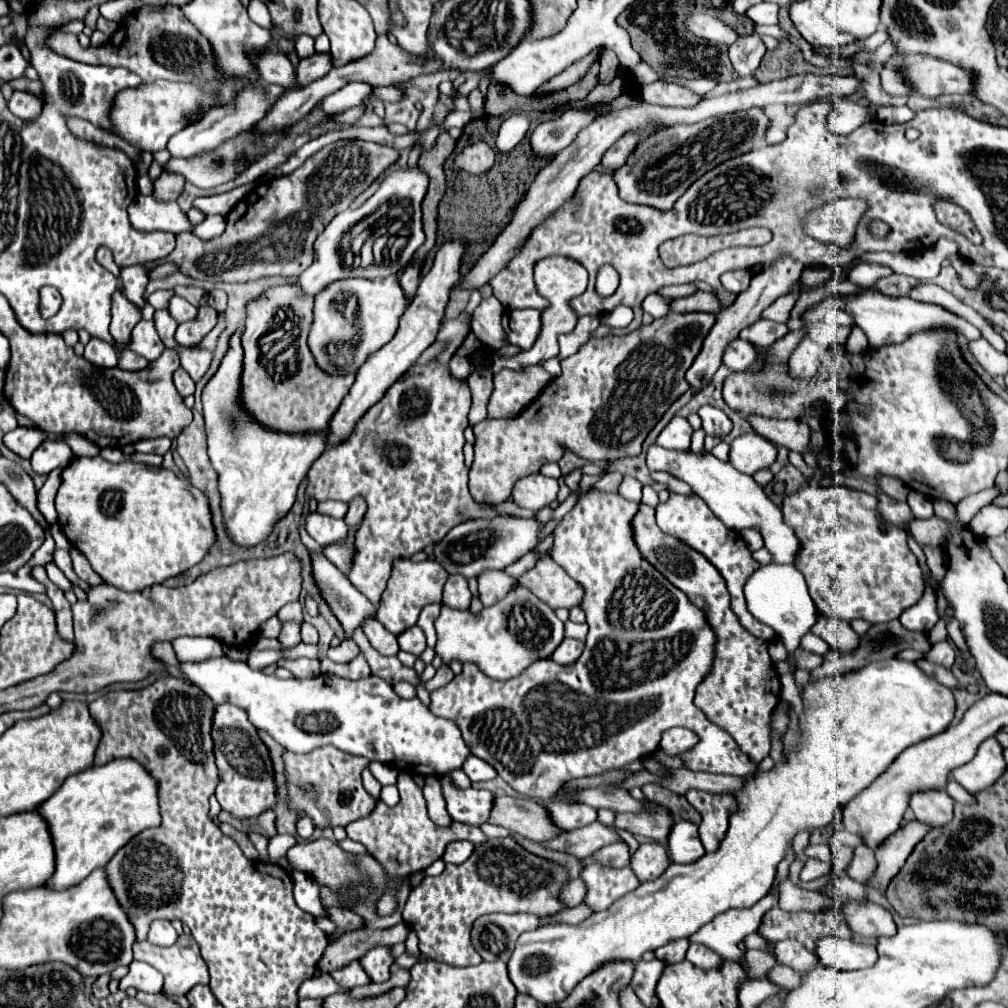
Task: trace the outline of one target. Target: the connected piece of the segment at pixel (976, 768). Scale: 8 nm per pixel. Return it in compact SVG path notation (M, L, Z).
M995 738L985 740L975 758L967 762L965 766L951 772L951 776L967 790L967 792L979 792L987 790L1003 776L1003 770L1007 768L1007 762L1003 758L1003 748L997 744Z

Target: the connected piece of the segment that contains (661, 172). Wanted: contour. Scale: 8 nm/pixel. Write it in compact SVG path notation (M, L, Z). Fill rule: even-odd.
M751 108L735 114L707 118L703 122L689 124L689 126L681 124L681 126L671 126L667 130L665 128L657 130L657 132L653 128L647 128L647 132L627 132L623 138L615 142L615 146L607 150L607 154L603 154L601 166L605 168L605 172L613 172L619 196L625 202L647 204L657 210L671 210L675 200L697 178L713 170L713 166L719 166L729 158L735 158L739 154L759 148L765 140L767 126L769 126L769 120L763 114L763 110Z

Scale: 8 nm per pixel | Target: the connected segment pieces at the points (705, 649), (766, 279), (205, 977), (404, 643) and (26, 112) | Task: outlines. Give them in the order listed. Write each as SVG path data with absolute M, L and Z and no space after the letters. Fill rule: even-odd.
M589 488L587 492L583 492L577 500L577 504L563 516L561 524L553 531L554 542L551 550L552 559L559 564L567 574L581 584L581 588L585 590L585 596L579 604L579 608L587 614L587 624L589 624L589 634L587 634L587 644L585 644L585 650L583 654L579 656L577 662L573 662L571 666L559 666L557 662L553 662L551 658L547 660L537 660L535 664L531 664L521 676L517 678L511 678L511 680L505 680L505 682L497 682L497 680L491 680L487 678L477 666L473 664L463 664L463 672L459 676L455 676L447 686L435 690L431 694L431 712L435 716L445 716L449 720L453 720L459 730L463 732L463 738L465 738L465 744L467 748L471 750L471 754L483 758L487 764L495 766L497 774L513 788L517 790L519 794L525 794L529 798L539 798L543 802L551 800L555 790L559 790L563 784L567 784L569 780L575 780L575 778L583 778L583 776L591 776L591 774L603 774L607 770L615 770L615 768L621 768L633 760L641 760L645 756L649 756L653 750L657 750L659 746L659 738L661 738L661 732L671 728L671 726L683 726L683 728L689 728L693 730L697 736L699 736L699 742L689 750L689 752L683 752L679 754L679 758L683 760L683 766L691 772L711 772L711 774L731 774L731 776L745 776L745 774L751 774L755 772L757 764L751 762L745 754L741 754L739 746L735 744L735 740L725 732L721 730L717 724L713 724L711 720L707 720L707 716L693 704L693 694L695 694L695 688L707 678L707 674L711 672L711 662L713 662L713 632L711 632L711 626L707 624L705 620L705 614L693 606L691 602L687 602L685 594L681 590L677 590L675 586L669 586L669 580L663 578L641 554L639 554L639 548L635 546L635 540L633 540L633 530L631 530L631 522L633 522L633 516L637 512L637 502L629 502L617 494L611 494L611 492L601 492L601 490L595 490L595 488Z
M781 258L781 260L777 260L771 268L763 270L759 276L753 276L751 286L749 286L745 292L741 292L741 294L737 296L737 300L735 300L727 310L723 310L723 312L717 316L715 326L709 330L707 338L703 340L701 352L697 354L693 366L691 366L691 368L687 370L687 374L685 374L685 378L687 378L687 382L689 382L689 388L691 388L693 394L699 392L699 390L703 390L703 388L711 382L715 370L721 366L721 356L723 356L727 344L729 344L731 340L735 340L743 328L747 328L747 326L751 326L753 322L757 322L757 320L759 320L759 314L761 314L773 300L777 300L779 296L787 294L787 292L791 290L791 286L799 280L801 272L803 272L803 264L795 262L793 258Z
M181 934L177 938L177 942L169 948L161 948L161 946L155 946L147 940L143 942L135 942L133 944L133 958L135 960L141 960L141 962L147 962L151 964L153 968L157 968L163 978L165 978L165 986L163 990L167 994L175 994L175 996L185 996L193 986L197 984L207 984L209 982L209 972L207 972L207 966L199 954L199 946L197 942L189 936L189 934Z
M413 626L413 628L405 630L403 634L399 634L397 642L399 642L401 650L405 650L409 654L415 654L415 656L419 656L425 650L425 634L419 626Z
M15 90L9 100L9 110L15 116L19 116L21 120L35 120L41 114L41 108L43 108L41 98L37 98L35 94L29 94L29 92Z

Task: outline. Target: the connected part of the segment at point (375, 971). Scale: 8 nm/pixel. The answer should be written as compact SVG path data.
M383 946L383 948L375 948L369 950L363 960L361 960L365 972L369 974L369 978L373 982L385 982L389 978L389 966L393 964L393 956L391 956L391 948Z

